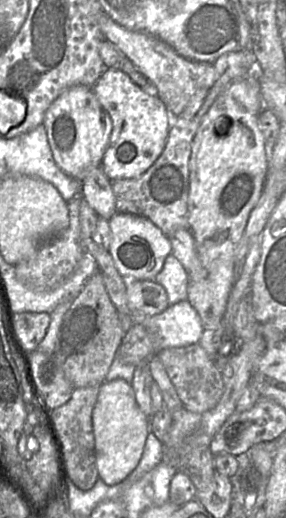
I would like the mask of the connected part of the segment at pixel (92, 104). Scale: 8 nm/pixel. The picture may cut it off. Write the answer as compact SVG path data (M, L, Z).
M77 85L65 90L48 108L43 124L53 159L64 173L82 181L88 173L101 165L109 145L112 119L99 103L94 87Z

